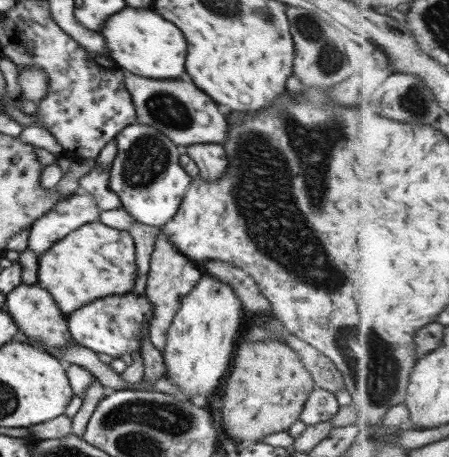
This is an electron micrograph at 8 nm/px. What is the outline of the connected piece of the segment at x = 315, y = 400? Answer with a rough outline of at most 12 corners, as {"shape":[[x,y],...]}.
{"shape":[[315,386],[299,418],[306,425],[331,421],[339,407],[336,396]]}

